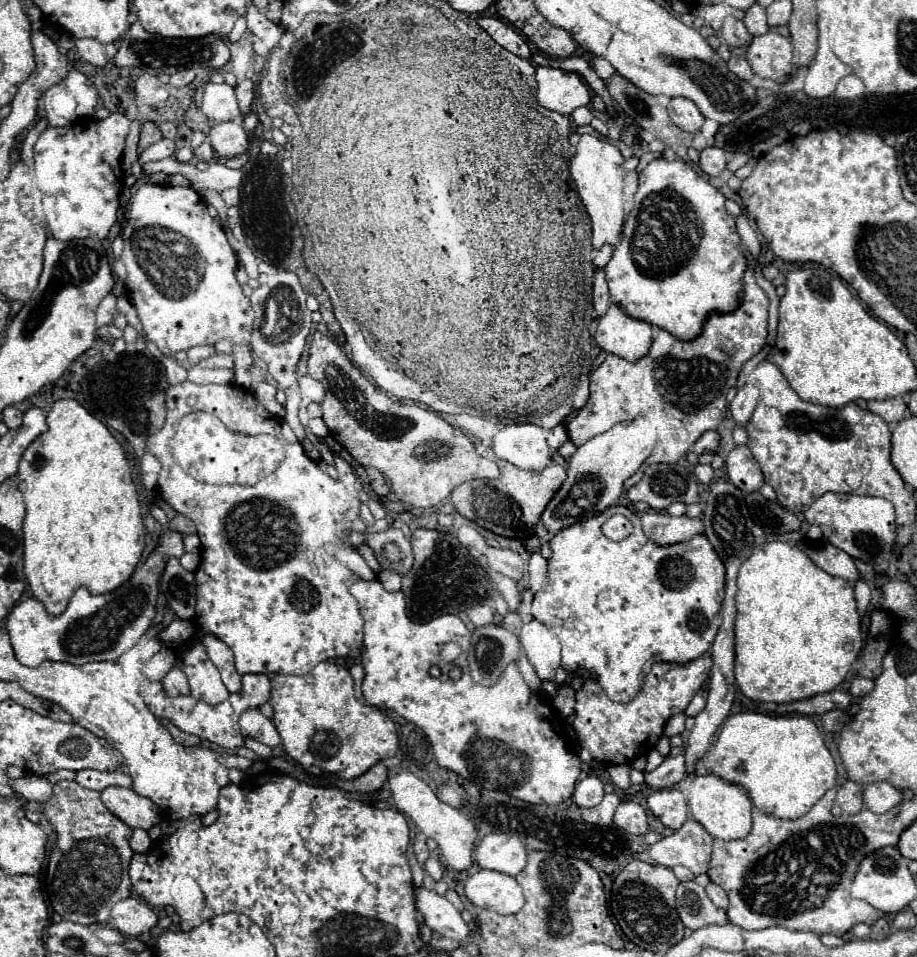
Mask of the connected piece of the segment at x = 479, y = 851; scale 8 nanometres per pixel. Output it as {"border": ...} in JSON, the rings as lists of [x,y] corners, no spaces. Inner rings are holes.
{"border":[[[490,833],[476,847],[476,861],[484,869],[494,869],[516,877],[526,865],[528,851],[516,835]]]}

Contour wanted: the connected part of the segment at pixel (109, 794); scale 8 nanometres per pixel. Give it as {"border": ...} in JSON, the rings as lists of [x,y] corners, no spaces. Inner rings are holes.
{"border":[[[108,787],[102,791],[102,803],[110,813],[118,819],[128,823],[128,827],[136,829],[150,829],[152,825],[160,823],[160,809],[146,797],[134,793],[132,789],[124,787]]]}

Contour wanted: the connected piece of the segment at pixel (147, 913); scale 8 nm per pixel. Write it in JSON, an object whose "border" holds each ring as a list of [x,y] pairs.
{"border":[[[134,897],[122,899],[112,907],[112,925],[124,935],[138,937],[140,933],[152,931],[156,923],[158,915],[152,911],[152,907]]]}

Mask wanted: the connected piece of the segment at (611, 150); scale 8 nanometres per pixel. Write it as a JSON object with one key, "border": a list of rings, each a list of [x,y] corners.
{"border":[[[582,135],[574,157],[570,161],[570,173],[576,183],[576,189],[580,193],[580,199],[592,219],[592,245],[602,247],[602,245],[618,245],[622,239],[622,229],[624,229],[624,193],[622,193],[622,183],[624,183],[624,169],[622,169],[624,157],[618,147],[608,143],[608,139],[594,137],[594,135]]]}

